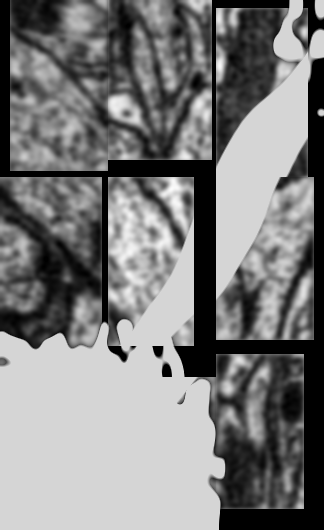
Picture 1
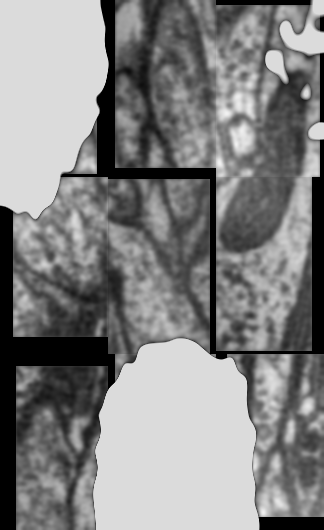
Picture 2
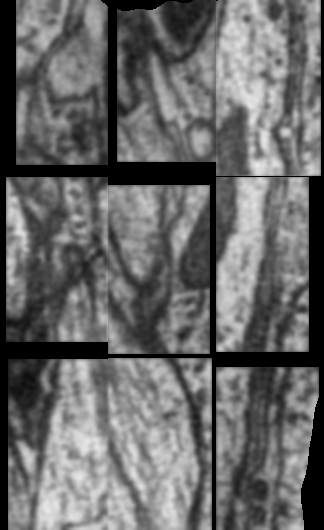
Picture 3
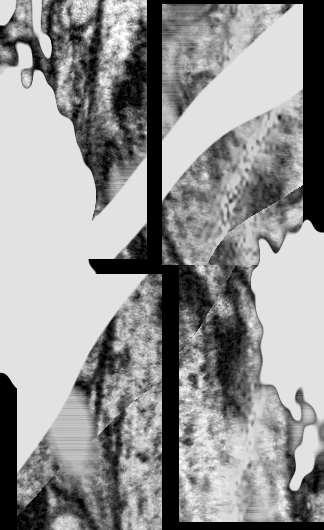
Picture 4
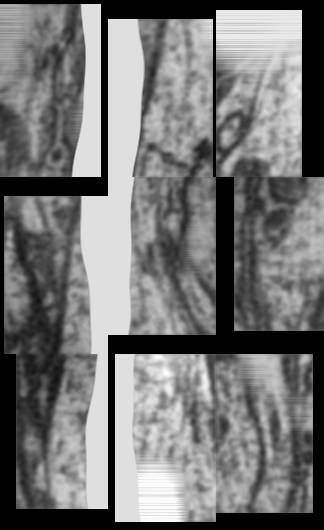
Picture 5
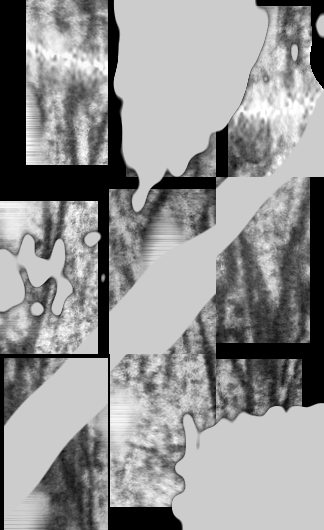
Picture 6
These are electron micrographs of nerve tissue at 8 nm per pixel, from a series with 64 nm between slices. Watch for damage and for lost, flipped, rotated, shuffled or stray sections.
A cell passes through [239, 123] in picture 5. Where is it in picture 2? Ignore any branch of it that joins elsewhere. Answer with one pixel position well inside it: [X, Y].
[243, 138]

